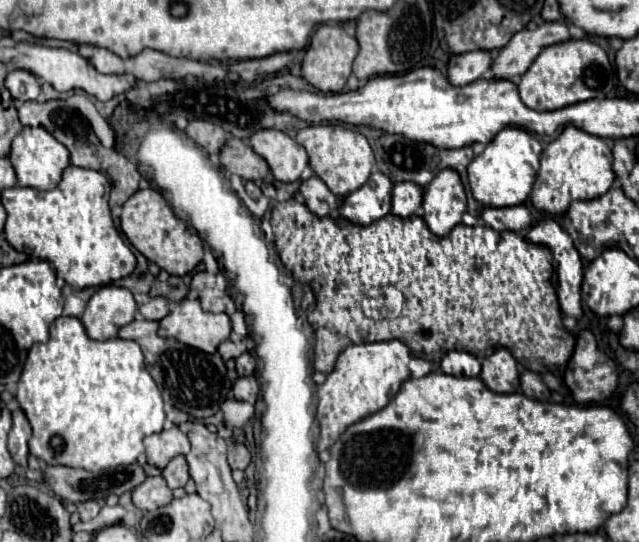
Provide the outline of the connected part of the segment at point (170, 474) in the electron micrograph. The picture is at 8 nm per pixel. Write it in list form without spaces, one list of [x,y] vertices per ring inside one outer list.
[[[176,456],[170,460],[170,464],[162,470],[164,480],[170,488],[182,488],[188,482],[188,462],[184,456]]]

